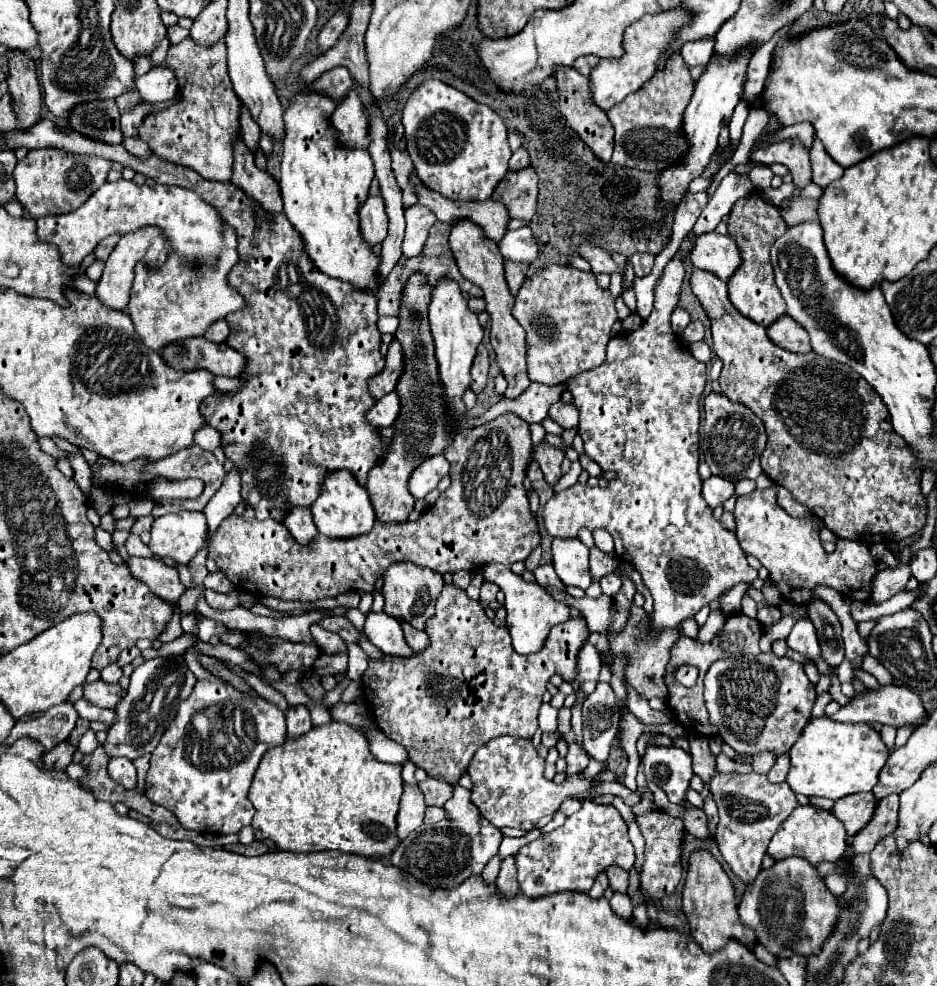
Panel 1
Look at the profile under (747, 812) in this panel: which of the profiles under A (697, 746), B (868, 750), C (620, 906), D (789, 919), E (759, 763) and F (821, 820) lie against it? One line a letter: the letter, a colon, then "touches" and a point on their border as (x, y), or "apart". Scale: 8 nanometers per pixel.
A: touches (709, 782)
B: touches (790, 787)
C: apart
D: touches (755, 878)
E: touches (758, 773)
F: touches (780, 827)

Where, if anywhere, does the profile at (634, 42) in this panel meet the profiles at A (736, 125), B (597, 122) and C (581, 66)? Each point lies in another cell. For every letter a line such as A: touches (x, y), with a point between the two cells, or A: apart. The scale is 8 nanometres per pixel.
A: apart
B: touches (592, 97)
C: touches (595, 67)

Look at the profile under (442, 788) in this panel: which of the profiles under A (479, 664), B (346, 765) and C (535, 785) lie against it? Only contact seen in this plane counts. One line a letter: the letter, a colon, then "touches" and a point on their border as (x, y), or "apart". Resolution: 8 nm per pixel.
A: touches (441, 780)
B: apart
C: apart

